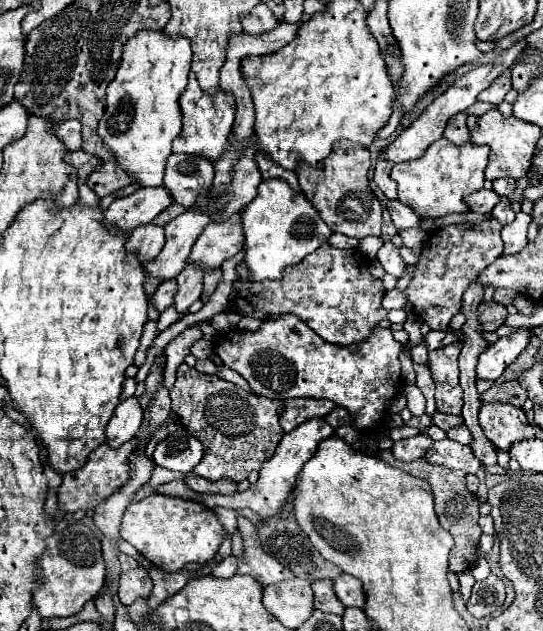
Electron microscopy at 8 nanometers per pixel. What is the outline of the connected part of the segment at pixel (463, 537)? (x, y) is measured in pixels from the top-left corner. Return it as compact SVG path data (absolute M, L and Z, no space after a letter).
M423 458L415 460L415 462L399 462L399 468L407 470L409 474L417 476L417 478L423 478L431 484L431 490L433 490L433 498L435 498L435 512L437 512L437 518L441 522L441 526L451 532L451 536L455 538L455 546L451 548L449 552L449 570L459 574L467 568L471 568L477 560L477 544L479 544L479 536L481 536L481 528L477 524L477 518L479 518L479 500L475 494L471 494L467 490L467 484L465 484L465 472L463 470L449 470L445 466L435 466Z

